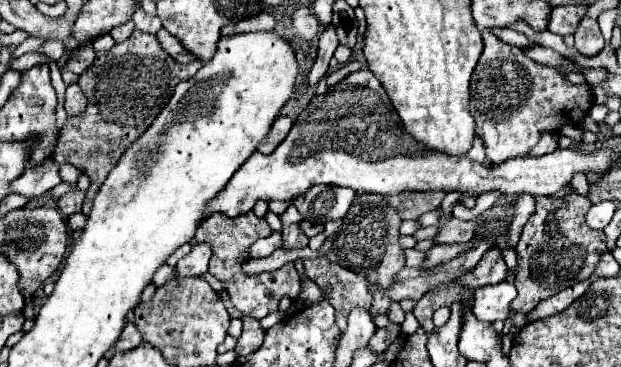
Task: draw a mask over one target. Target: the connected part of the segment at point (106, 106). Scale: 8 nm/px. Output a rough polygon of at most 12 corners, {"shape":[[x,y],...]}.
{"shape":[[155,35],[99,51],[53,159],[87,173],[83,215],[123,149],[199,61]]}

